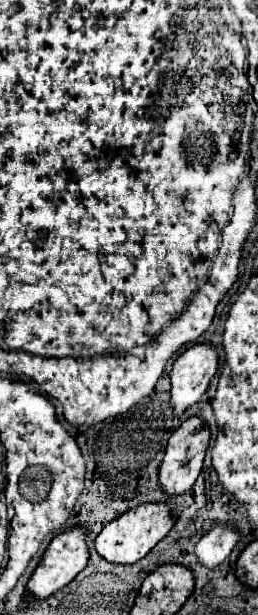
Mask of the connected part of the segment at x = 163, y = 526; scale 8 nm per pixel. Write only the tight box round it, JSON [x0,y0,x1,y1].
[95,503,173,565]

